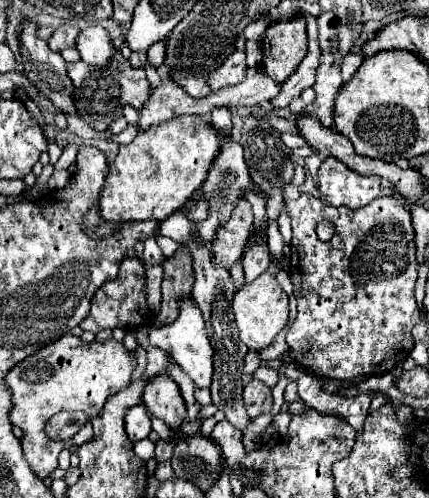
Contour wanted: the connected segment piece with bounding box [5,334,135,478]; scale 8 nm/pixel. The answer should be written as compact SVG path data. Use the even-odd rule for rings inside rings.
M67 334L59 338L59 342L51 342L51 346L43 346L43 350L23 358L7 372L5 386L11 390L13 398L9 420L25 432L21 438L22 449L39 478L47 478L58 467L59 452L63 449L73 444L81 446L93 438L93 426L87 422L71 440L51 440L45 434L47 420L61 410L81 410L89 418L97 416L109 396L129 386L127 376L131 368L135 368L135 358L125 350L123 344L115 340L107 340L103 344L85 344L81 338ZM117 368L121 368L121 376L115 376L115 372L119 372Z

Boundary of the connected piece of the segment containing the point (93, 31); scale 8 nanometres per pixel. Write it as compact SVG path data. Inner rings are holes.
M85 26L75 44L79 56L89 66L107 66L111 62L111 38L103 26Z

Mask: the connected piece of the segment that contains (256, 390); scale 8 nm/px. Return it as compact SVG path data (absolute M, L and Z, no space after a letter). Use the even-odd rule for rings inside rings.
M251 380L243 389L243 401L247 412L251 418L259 414L269 414L273 406L273 396L271 388L263 384L261 380Z

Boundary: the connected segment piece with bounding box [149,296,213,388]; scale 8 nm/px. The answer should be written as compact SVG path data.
M191 296L179 300L179 318L175 322L171 322L169 326L153 328L149 332L149 340L151 340L151 344L155 344L161 350L169 352L171 358L183 368L183 372L191 376L191 380L195 382L197 388L207 388L211 384L211 374L213 374L213 348L211 348L209 338L207 338L203 314L201 314L199 306L195 304L195 300Z

